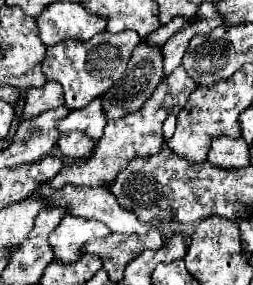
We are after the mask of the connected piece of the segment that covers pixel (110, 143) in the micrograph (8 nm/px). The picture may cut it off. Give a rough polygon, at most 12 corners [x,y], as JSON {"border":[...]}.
{"border":[[179,65],[139,111],[105,125],[91,159],[63,167],[51,187],[101,187],[135,157],[159,153],[163,121],[195,81]]}

